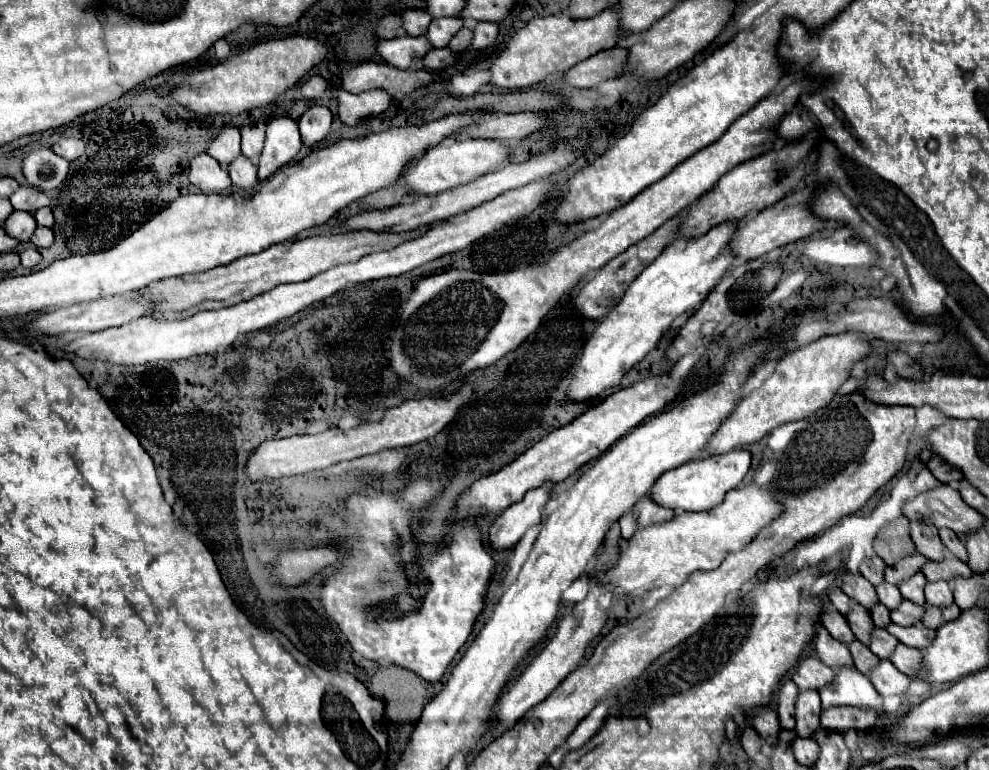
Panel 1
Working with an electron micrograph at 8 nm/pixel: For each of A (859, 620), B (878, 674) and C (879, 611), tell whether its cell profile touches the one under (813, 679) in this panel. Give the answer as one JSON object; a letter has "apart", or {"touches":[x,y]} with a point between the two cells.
{"A":"apart","B":"apart","C":"apart"}

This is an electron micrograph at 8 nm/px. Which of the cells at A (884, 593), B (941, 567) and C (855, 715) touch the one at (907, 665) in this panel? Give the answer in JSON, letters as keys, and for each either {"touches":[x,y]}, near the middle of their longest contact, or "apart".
{"A":"apart","B":"apart","C":"apart"}

